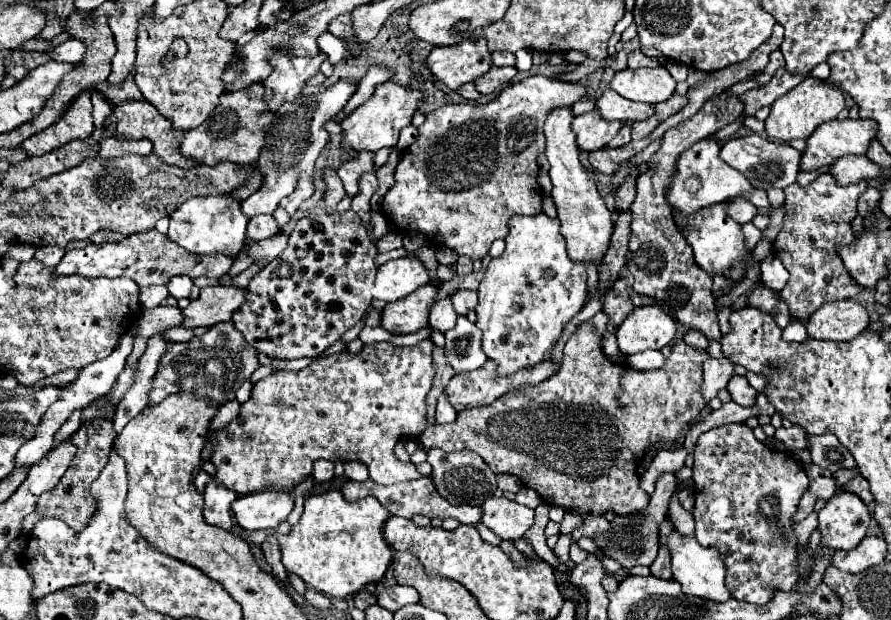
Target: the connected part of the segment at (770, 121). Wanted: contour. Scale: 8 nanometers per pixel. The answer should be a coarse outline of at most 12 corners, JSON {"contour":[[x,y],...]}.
{"contour":[[808,75],[770,105],[774,141],[808,139],[836,119],[844,95]]}

